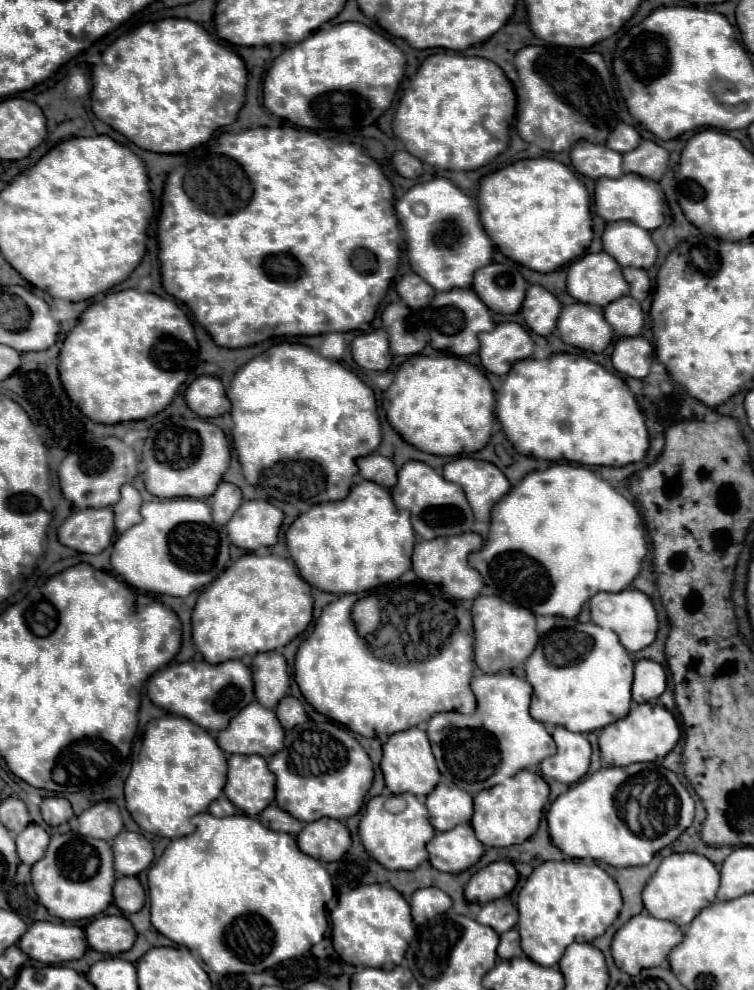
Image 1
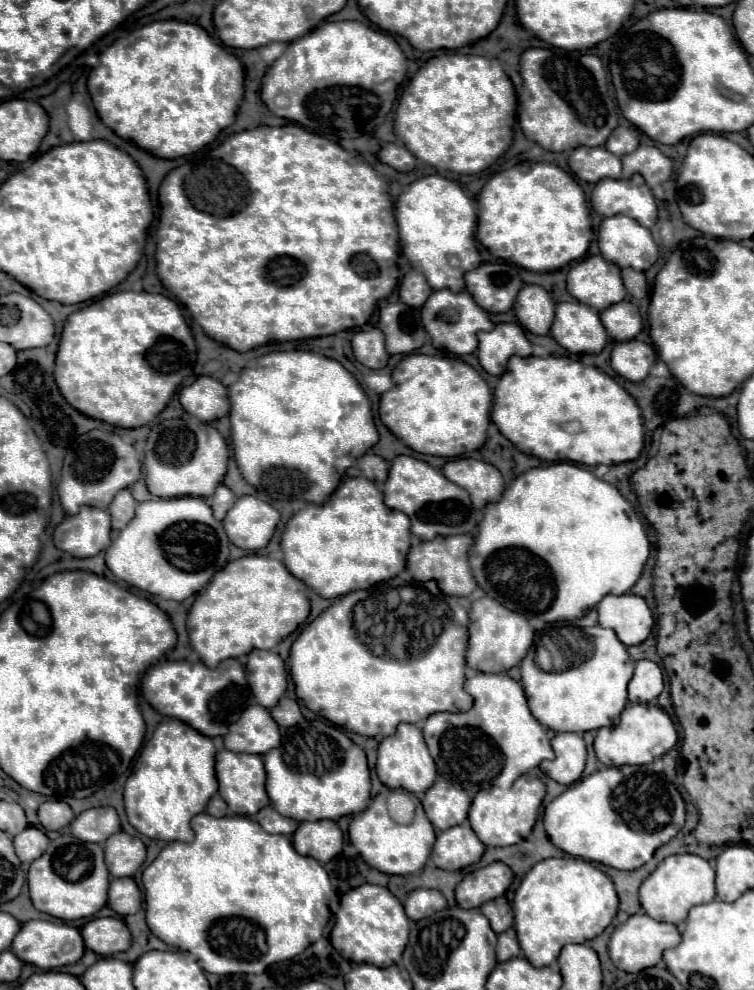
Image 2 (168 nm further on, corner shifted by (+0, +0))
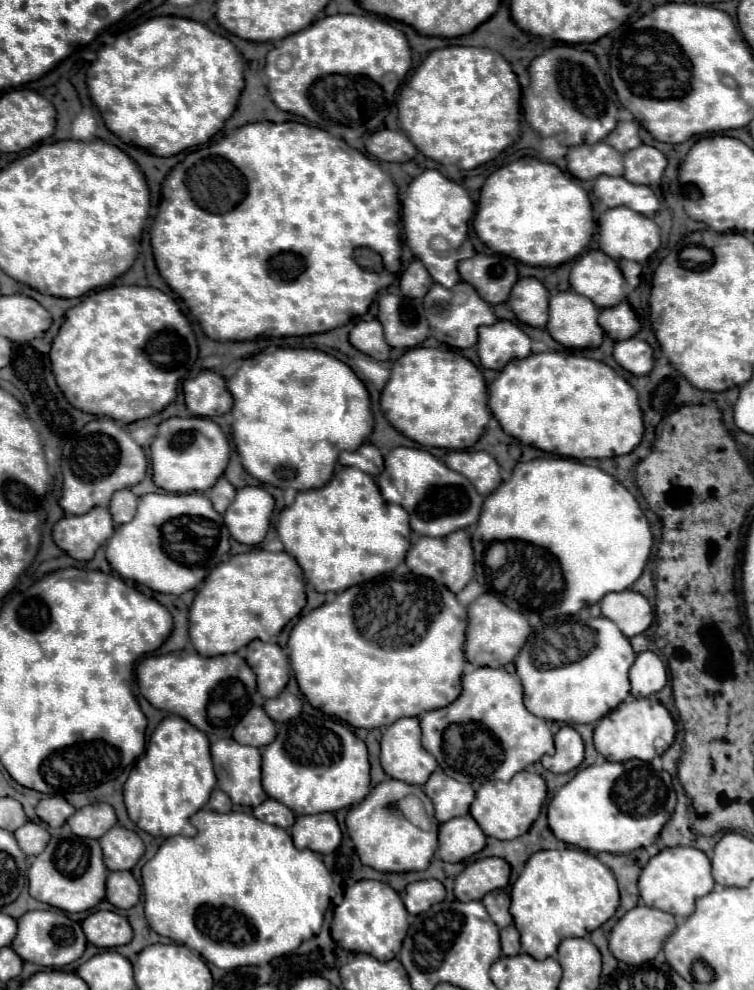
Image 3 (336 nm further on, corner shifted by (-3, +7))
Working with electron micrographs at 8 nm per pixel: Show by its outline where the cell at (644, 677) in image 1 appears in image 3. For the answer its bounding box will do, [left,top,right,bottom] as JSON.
[629,651,667,697]

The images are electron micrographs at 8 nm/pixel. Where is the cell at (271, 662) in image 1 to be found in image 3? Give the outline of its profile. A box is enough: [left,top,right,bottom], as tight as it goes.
[247,641,289,697]

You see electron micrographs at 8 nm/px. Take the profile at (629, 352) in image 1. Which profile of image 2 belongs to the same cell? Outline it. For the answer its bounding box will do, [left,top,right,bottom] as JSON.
[612,340,656,382]

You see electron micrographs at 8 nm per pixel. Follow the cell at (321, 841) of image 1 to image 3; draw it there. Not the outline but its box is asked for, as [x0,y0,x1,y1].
[289,813,341,853]

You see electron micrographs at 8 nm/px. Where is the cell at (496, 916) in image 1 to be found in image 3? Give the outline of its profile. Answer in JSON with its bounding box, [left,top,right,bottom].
[483,891,513,929]

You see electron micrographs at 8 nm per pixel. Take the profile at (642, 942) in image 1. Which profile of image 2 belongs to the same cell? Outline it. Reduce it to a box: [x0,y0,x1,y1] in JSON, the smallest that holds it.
[608,914,680,972]

